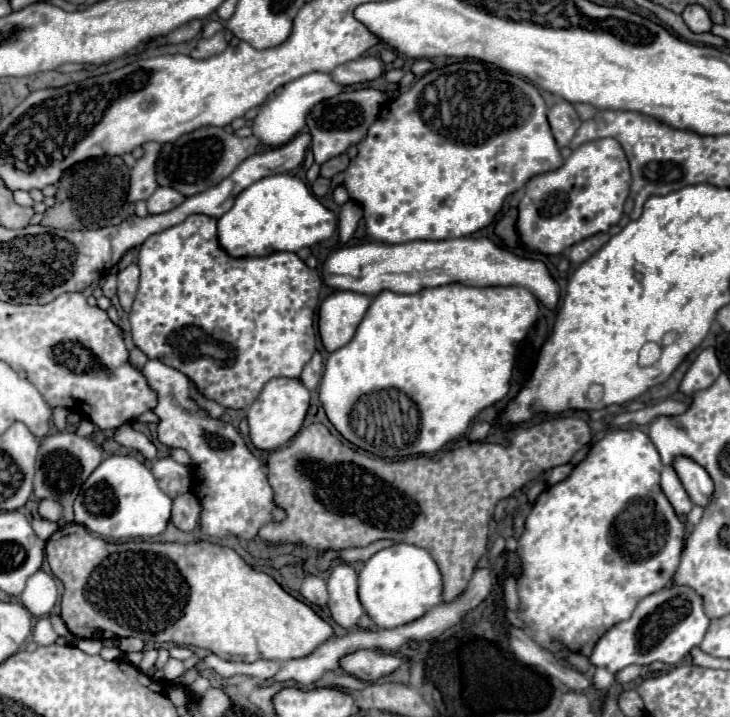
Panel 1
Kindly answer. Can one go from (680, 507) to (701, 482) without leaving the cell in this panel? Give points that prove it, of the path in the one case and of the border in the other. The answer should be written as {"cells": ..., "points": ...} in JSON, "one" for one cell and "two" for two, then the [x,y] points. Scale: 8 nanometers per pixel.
{"cells":"two","points":[[672,465],[693,505]]}

